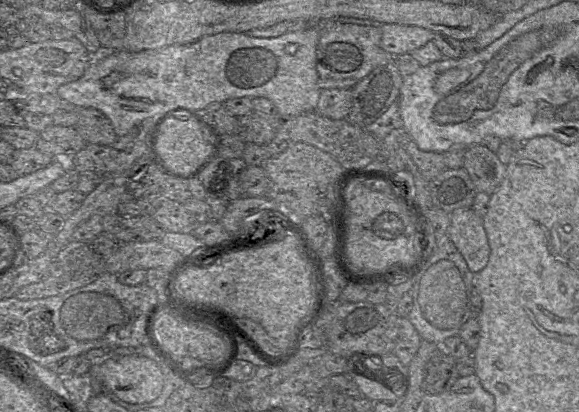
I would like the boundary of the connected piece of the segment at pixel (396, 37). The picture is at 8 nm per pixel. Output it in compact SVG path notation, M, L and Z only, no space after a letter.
M382 24L380 29L381 48L395 57L424 46L435 35L428 29L402 24Z

